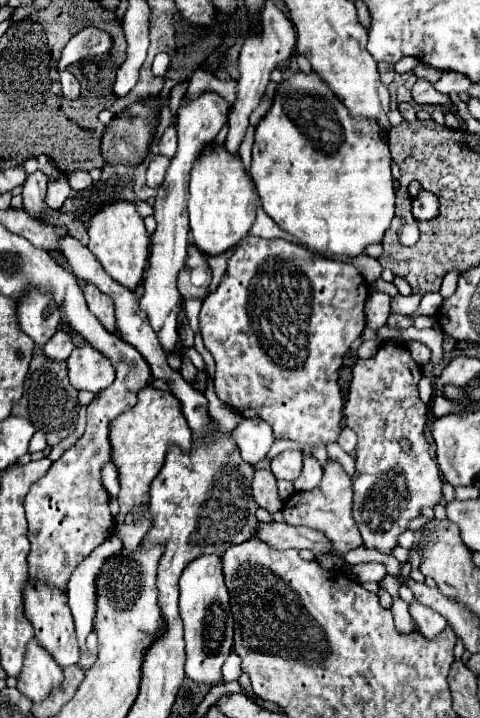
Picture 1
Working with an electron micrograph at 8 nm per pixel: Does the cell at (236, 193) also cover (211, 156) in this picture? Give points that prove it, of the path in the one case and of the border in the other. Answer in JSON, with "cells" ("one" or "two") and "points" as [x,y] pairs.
{"cells":"one","points":[[227,174]]}

